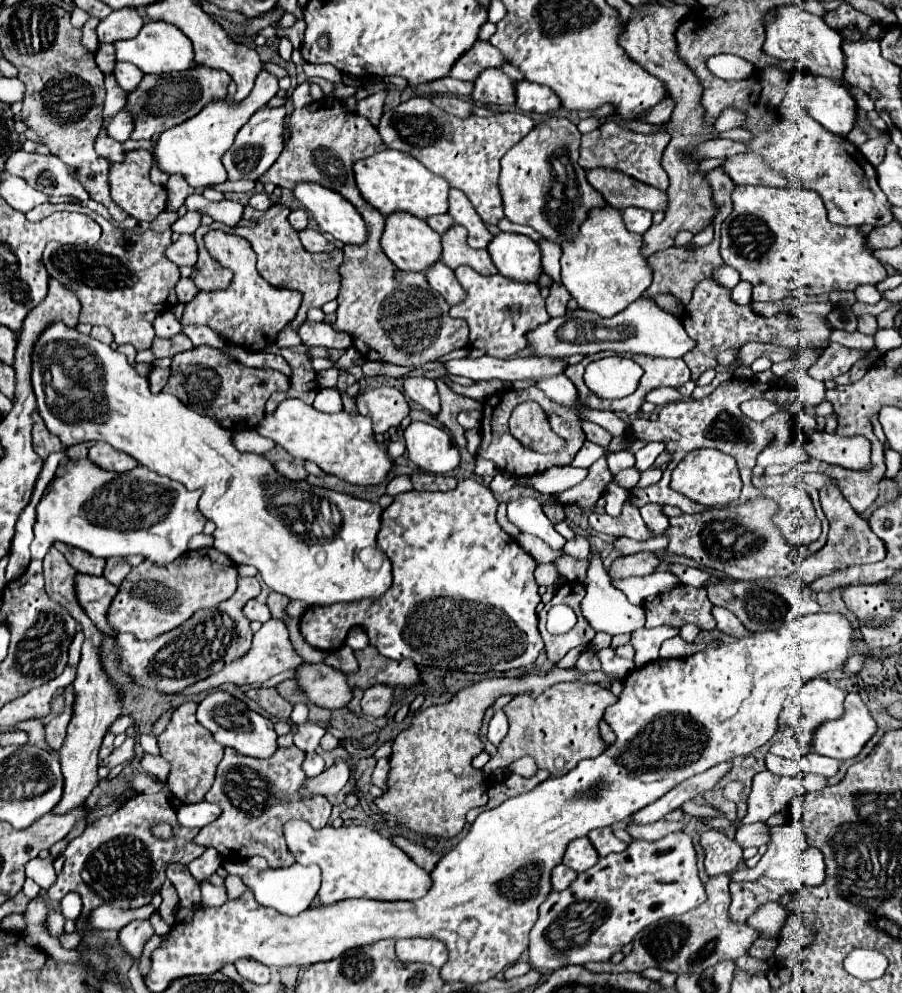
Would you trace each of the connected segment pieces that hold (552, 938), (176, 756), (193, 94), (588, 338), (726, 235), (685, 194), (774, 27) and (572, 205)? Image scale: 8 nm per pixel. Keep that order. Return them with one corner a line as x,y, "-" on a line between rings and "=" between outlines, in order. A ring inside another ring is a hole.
684,831
670,833
660,841
634,841
622,853
600,857
598,863
580,873
578,879
564,891
552,891
540,905
540,919
530,931
530,965
542,971
554,971
566,965
584,965
588,961
608,961
624,945
632,943
634,937
654,921
684,915
690,909
702,905
706,893
696,869
696,851
690,835
=
184,703
180,705
168,723
168,727
158,737
160,755
170,763
168,773
168,785
174,797
178,797
182,803
198,803
204,799
204,793
212,787
216,767
222,759
224,747
218,745
208,729
204,729
196,717
196,703
=
194,65
186,73
162,73
162,75
144,75
140,85
128,93
126,109
134,117
134,131
130,139
154,139
162,131
180,125
182,121
194,117
204,105
216,99
224,99
228,83
232,79
228,73
218,69
208,69
206,65
=
636,299
618,315
604,319
596,313
576,309
572,315
550,319
548,323
532,329
528,333
528,349
534,355
594,355
600,351
616,351
616,353
642,353
654,357
684,357
692,349
696,349
696,341
692,341
682,321
670,313
664,313
654,301
=
738,185
732,191
732,213
722,223
720,255
726,265
734,267
744,281
754,285
752,301
778,301
788,295
820,295
832,289
854,291
856,285
876,285
886,277
884,265
866,249
864,235
858,227
842,227
828,221
822,197
804,187
752,187
=
646,3
646,5
640,7
640,11
636,11
630,17
630,21
626,23
624,33
620,35
620,45
624,47
628,57
634,59
638,65
642,65
654,77
662,79
666,83
666,89
668,89
670,97
676,101
674,115
666,125
672,139
670,139
670,143
666,145
666,149
662,153
662,165
664,165
664,171
670,177
670,187
666,189
668,205
666,205
666,211
664,211
664,221
658,223
658,225
654,223
642,235
642,251
640,253
644,253
644,257
650,257
652,253
656,253
660,249
668,249
674,243
676,233
682,231
682,229
692,231
692,233
700,231
704,225
712,223
712,219
716,215
716,207
712,205
710,189
708,189
708,185
704,181
704,175
700,175
696,171
698,161
694,161
688,155
688,149
692,149
694,145
718,135
714,131
714,127
704,125
704,115
702,115
702,109
700,109
700,95
702,95
700,81
676,57
674,31
678,29
680,21
688,15
688,11
690,9
686,5
664,7
664,5
648,5
=
782,5
782,7
776,7
774,13
776,13
776,21
766,27
766,41
762,47
766,55
776,57
780,61
796,61
802,67
806,67
812,75
830,77
842,83
844,87
848,87
852,97
862,93
860,89
850,87
844,81
844,51
842,51
840,33
832,31
832,27
828,27
822,17
808,13
802,5
=
548,117
502,157
500,191
510,221
530,225
548,241
562,245
576,237
594,207
606,207
604,197
590,187
578,165
578,147
580,131
576,125
566,117

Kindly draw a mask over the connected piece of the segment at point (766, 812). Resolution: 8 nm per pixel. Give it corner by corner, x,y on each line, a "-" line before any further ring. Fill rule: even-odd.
764,769
754,777
754,789
748,797
748,815
742,819
742,823
754,823
754,821
768,821
772,815
784,811
794,799
804,797
802,785
798,789
774,789
776,777

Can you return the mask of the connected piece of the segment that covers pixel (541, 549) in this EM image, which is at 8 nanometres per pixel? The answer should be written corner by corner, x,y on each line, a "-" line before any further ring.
520,533
516,543
528,553
532,555
538,563
552,563
556,557
562,555
562,551
552,551
542,539
530,535
530,533

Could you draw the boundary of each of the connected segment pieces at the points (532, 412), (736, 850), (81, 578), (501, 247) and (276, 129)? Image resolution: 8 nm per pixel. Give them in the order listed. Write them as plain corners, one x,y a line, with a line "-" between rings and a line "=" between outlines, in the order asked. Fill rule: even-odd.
526,401
514,409
510,417
510,433
524,447
538,453
554,453
564,449
564,439
550,429
546,413
534,401
=
710,829
700,835
700,845
706,853
704,867
710,877
730,873
742,861
742,849
734,839
728,839
722,831
=
76,573
76,597
86,615
94,621
94,625
106,635
112,633
106,623
106,609
116,595
116,585
110,585
104,577
88,577
86,573
=
500,231
492,237
486,251
490,253
496,269
514,281
536,283
542,273
540,249
526,235
=
262,107
238,131
234,147
222,159
222,165
228,171
228,181
238,181
242,177
256,181
264,171
270,169
272,161
276,161
276,157
280,155
280,151
284,147
284,135
282,135
282,131
284,131
284,115
286,115
284,107
274,107
274,109

